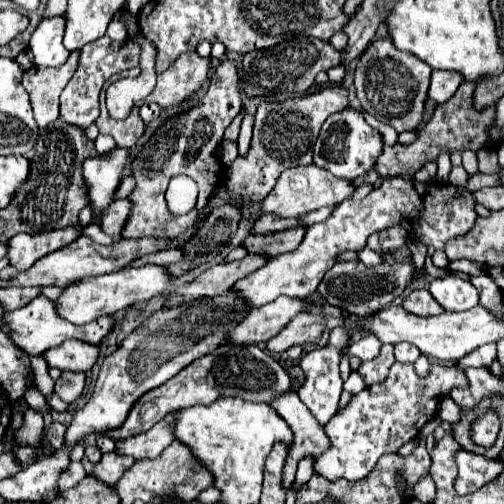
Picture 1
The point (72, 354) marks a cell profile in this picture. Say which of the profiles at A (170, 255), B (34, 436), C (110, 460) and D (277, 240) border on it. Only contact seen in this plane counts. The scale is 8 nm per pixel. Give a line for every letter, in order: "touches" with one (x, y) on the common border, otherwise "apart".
A: apart
B: apart
C: apart
D: apart

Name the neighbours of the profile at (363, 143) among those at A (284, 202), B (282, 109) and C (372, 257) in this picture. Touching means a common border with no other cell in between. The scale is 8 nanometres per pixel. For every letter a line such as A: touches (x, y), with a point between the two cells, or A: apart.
A: touches (331, 173)
B: touches (320, 130)
C: apart

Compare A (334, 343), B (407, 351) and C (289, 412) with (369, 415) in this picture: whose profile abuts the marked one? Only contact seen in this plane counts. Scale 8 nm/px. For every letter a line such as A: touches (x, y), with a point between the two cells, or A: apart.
A: touches (331, 417)
B: touches (404, 362)
C: touches (328, 439)

